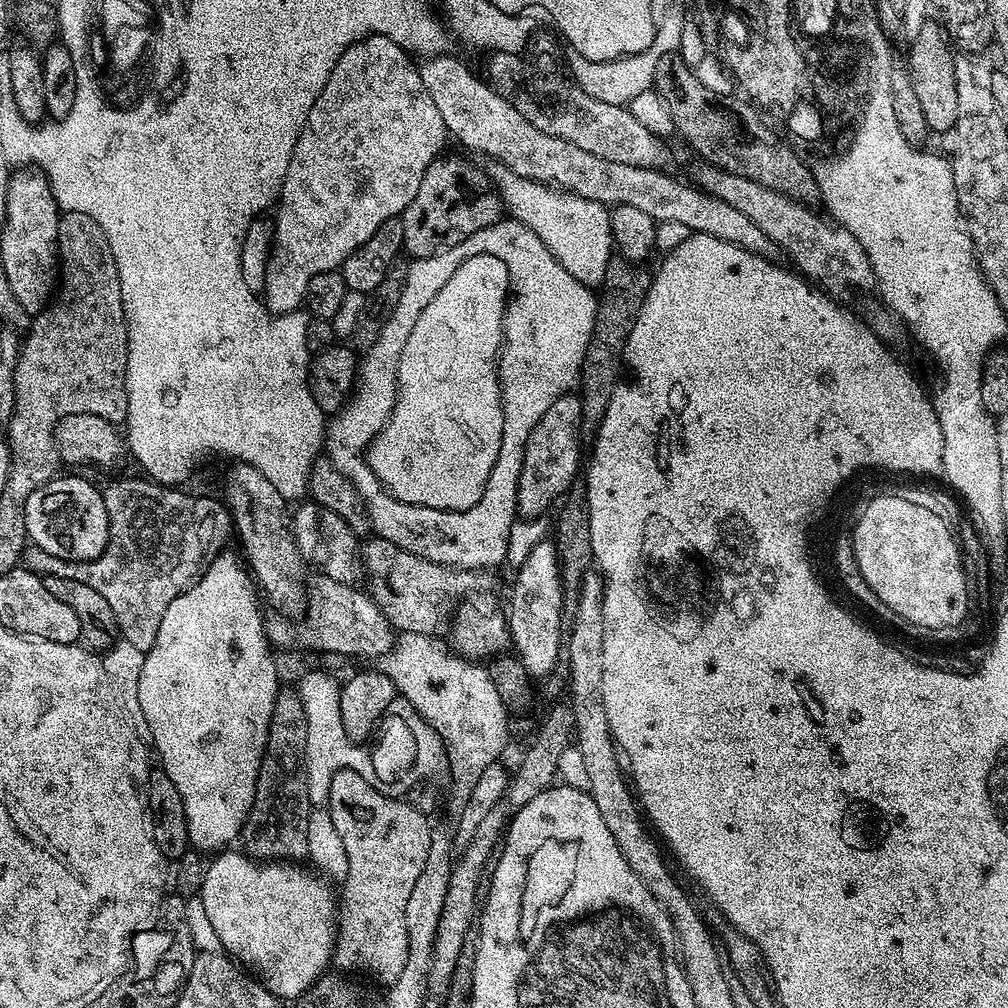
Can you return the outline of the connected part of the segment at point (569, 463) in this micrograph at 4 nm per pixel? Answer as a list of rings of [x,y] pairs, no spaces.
[[[569,394],[558,398],[558,402],[554,402],[554,406],[550,406],[550,410],[546,410],[546,414],[542,414],[542,418],[538,418],[536,425],[530,430],[530,438],[526,438],[524,447],[522,474],[518,478],[516,495],[516,511],[521,517],[542,515],[552,503],[555,505],[567,493],[577,479],[576,471],[580,468],[580,444],[576,439],[582,436],[581,418],[582,402],[579,395]]]

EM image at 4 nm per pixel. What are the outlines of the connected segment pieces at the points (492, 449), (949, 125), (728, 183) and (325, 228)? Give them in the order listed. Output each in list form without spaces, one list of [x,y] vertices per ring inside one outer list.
[[[478,254],[474,258],[466,258],[446,278],[446,286],[426,302],[422,314],[418,314],[418,322],[414,322],[414,330],[410,330],[410,338],[406,338],[406,346],[402,346],[402,354],[398,362],[398,382],[396,383],[396,401],[394,410],[386,422],[384,429],[372,439],[366,449],[366,459],[370,470],[378,477],[381,484],[388,489],[395,500],[404,504],[421,504],[427,508],[437,508],[447,512],[465,512],[470,510],[482,498],[486,490],[486,482],[490,478],[490,470],[494,470],[494,462],[498,458],[498,446],[502,446],[502,418],[504,411],[500,405],[500,382],[498,379],[498,357],[504,343],[504,310],[509,298],[508,275],[506,266],[502,266],[502,258],[494,258],[490,254]]]
[[[929,18],[918,33],[918,38],[910,41],[908,61],[906,67],[912,77],[914,94],[918,98],[918,106],[922,106],[922,114],[926,118],[929,129],[933,133],[951,133],[958,118],[958,86],[954,66],[956,60],[953,45],[946,35],[943,27],[935,19]]]
[[[707,162],[695,163],[688,168],[689,174],[692,175],[689,176],[691,183],[714,198],[722,198],[722,202],[734,206],[734,210],[742,210],[742,214],[746,214],[746,218],[750,218],[765,232],[779,249],[782,247],[788,251],[789,256],[797,264],[795,267],[805,277],[829,276],[832,280],[845,280],[846,283],[857,284],[860,288],[873,283],[870,258],[866,258],[862,242],[858,242],[858,238],[854,238],[850,230],[829,222],[823,215],[820,217],[818,213],[812,212],[816,210],[807,204],[800,204],[766,186],[758,186],[758,182],[750,182],[750,178],[730,174]]]
[[[367,36],[365,40],[357,40],[338,58],[322,94],[318,94],[318,102],[310,110],[304,123],[302,134],[294,146],[294,154],[290,158],[290,166],[286,170],[286,178],[280,187],[278,207],[276,212],[276,237],[272,240],[272,253],[268,256],[268,265],[264,268],[264,292],[262,303],[273,317],[280,318],[283,312],[292,312],[304,303],[306,285],[310,278],[319,272],[335,272],[344,259],[349,256],[366,238],[370,238],[382,226],[382,222],[395,220],[414,202],[414,194],[418,194],[418,185],[422,182],[422,174],[426,174],[429,166],[441,155],[446,141],[442,114],[438,114],[438,106],[434,106],[434,98],[422,86],[419,67],[414,63],[413,57],[400,48],[393,40],[385,36]]]

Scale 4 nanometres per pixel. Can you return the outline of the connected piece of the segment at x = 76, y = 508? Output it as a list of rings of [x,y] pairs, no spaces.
[[[60,474],[38,486],[38,490],[34,490],[34,494],[30,494],[30,498],[24,503],[24,513],[28,540],[35,547],[46,550],[46,554],[54,554],[63,560],[87,562],[97,560],[108,545],[108,505],[105,497],[101,489],[99,492],[90,481],[83,480],[80,476]]]

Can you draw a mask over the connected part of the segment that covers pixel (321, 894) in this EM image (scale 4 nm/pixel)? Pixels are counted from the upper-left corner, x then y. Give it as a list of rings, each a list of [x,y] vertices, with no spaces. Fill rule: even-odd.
[[[224,850],[215,857],[216,860],[207,865],[204,870],[204,881],[200,887],[198,893],[198,899],[202,902],[202,906],[206,910],[206,918],[210,918],[210,926],[214,926],[214,934],[218,938],[220,948],[231,959],[239,962],[255,979],[259,980],[273,996],[277,998],[283,998],[285,996],[288,1002],[295,1001],[297,996],[301,996],[304,991],[312,984],[315,980],[320,979],[322,973],[325,971],[324,968],[334,956],[334,896],[328,893],[328,888],[323,884],[325,881],[321,879],[319,875],[311,876],[308,872],[303,872],[303,867],[293,866],[288,862],[268,862],[260,863],[249,858],[243,851],[237,850]]]

